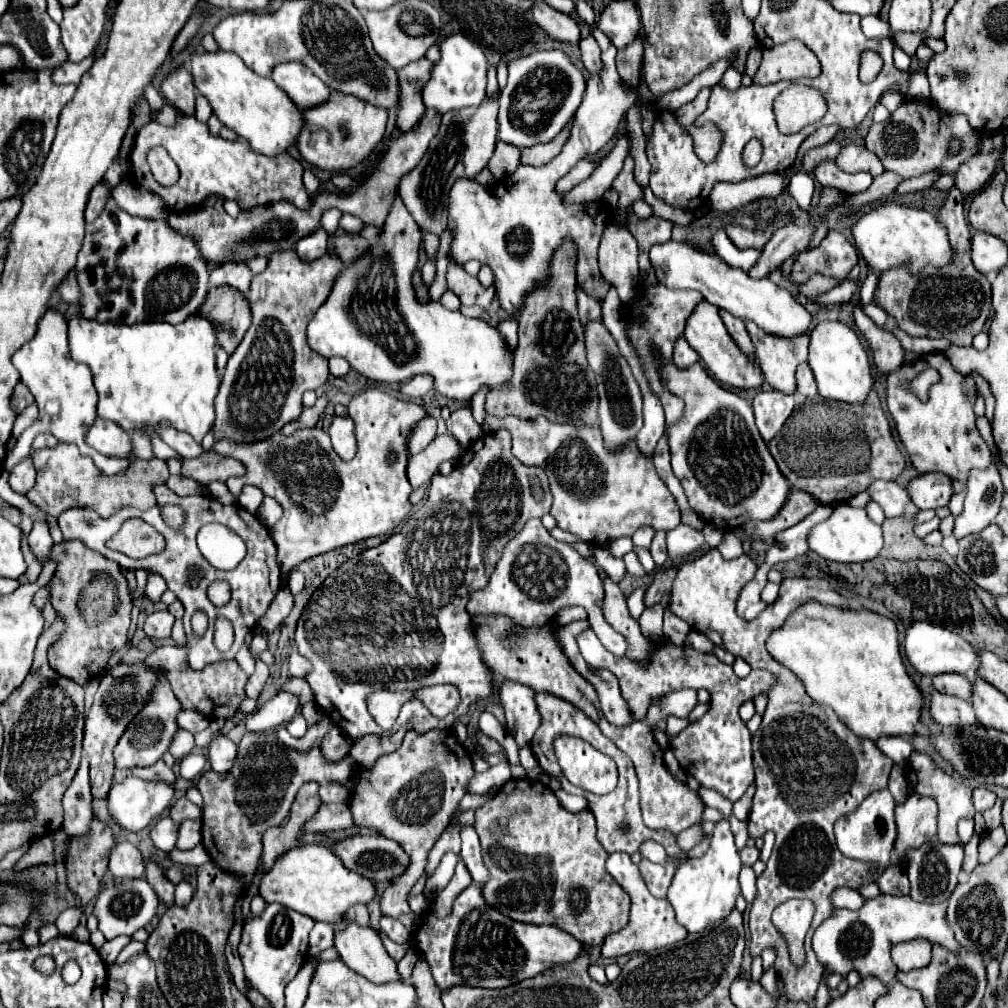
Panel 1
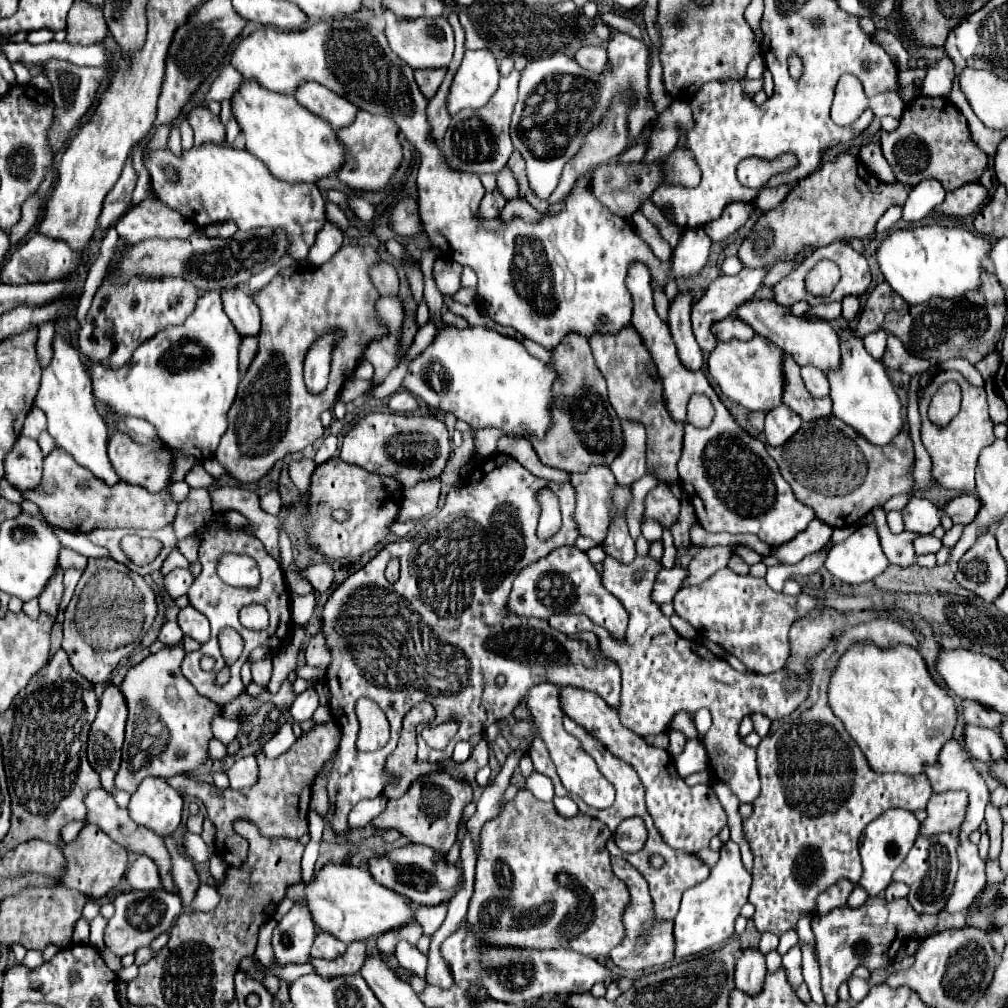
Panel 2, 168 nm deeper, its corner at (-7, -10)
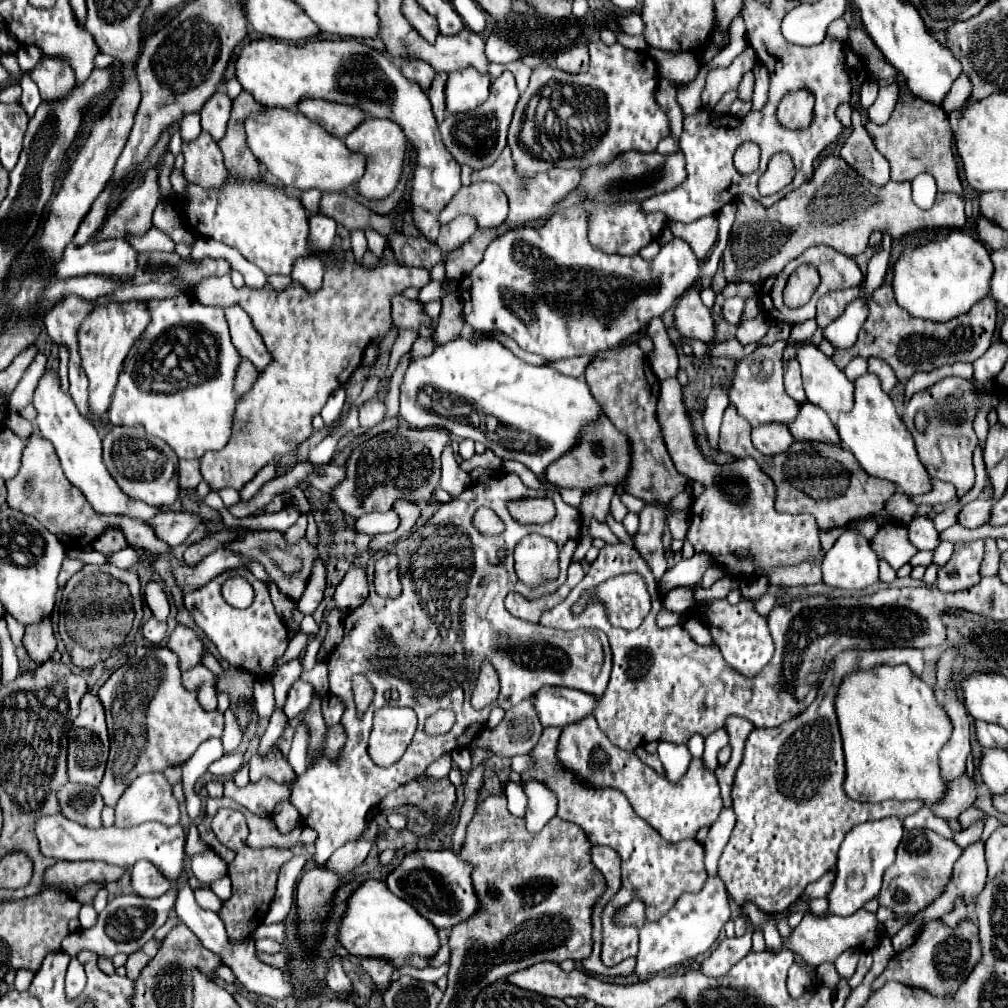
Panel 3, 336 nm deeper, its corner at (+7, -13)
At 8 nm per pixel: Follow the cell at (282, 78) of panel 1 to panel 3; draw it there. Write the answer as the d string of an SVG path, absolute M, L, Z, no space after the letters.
M303 100L297 108L309 116L309 120L321 124L329 134L337 138L345 138L349 132L353 132L355 126L365 120L365 112L361 112L361 108L329 100Z

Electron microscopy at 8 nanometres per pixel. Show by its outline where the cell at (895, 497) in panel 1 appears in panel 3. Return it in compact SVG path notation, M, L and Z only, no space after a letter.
M917 516L917 518L913 518L913 522L907 526L907 530L909 530L909 540L911 540L911 544L913 544L917 550L931 550L931 552L935 552L937 546L941 544L939 532L935 530L931 518Z

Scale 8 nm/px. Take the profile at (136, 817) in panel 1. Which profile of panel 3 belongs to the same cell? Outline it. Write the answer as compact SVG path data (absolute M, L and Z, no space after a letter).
M149 772L133 780L133 784L123 792L115 806L115 826L137 826L143 822L161 822L167 826L177 824L181 818L179 802L173 796L173 786L167 782L163 772Z

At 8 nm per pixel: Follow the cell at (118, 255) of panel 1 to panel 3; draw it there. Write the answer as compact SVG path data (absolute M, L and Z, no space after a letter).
M123 302L97 306L81 324L79 330L79 352L83 358L83 370L89 378L89 416L105 416L113 400L123 360L135 340L143 334L149 322L149 312L143 302Z

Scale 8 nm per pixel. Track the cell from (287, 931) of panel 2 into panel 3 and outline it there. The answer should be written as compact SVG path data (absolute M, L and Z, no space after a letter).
M261 938L255 940L255 950L257 952L267 952L267 954L275 954L281 950L281 944L277 940L269 940L269 938Z

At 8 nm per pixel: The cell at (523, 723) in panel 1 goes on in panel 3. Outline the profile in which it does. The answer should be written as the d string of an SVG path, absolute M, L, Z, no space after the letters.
M545 686L535 696L535 708L543 726L567 726L593 714L599 698L575 688Z

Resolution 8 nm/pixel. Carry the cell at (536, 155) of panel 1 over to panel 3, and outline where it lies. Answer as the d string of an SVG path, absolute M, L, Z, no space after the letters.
M505 148L501 152L501 156L497 158L497 162L485 170L475 170L471 174L471 182L479 182L479 180L487 180L487 182L495 182L503 188L503 192L509 198L509 216L507 216L507 224L511 230L523 228L527 222L535 222L539 218L545 218L547 214L553 214L555 206L569 194L573 192L579 182L581 182L581 170L565 170L565 168L551 168L547 170L541 178L529 178L525 180L529 186L525 186L523 178L515 172L515 162L511 158L511 150Z

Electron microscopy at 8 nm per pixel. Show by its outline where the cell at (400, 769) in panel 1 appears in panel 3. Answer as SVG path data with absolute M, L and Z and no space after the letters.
M361 958L361 968L371 976L373 984L375 984L381 992L385 992L385 990L389 988L389 984L391 984L389 978L391 978L391 974L393 974L391 964L387 964L387 962L383 962L383 960Z

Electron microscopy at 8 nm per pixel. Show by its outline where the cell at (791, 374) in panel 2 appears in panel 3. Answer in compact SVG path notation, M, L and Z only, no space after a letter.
M813 404L801 406L801 412L795 418L795 422L789 424L789 430L799 442L821 442L841 446L835 422L829 418L829 414L825 414Z

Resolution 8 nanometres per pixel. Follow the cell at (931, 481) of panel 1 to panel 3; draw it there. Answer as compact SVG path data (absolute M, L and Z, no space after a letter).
M973 500L959 514L959 524L965 528L979 528L989 524L989 512L993 508L991 500Z

